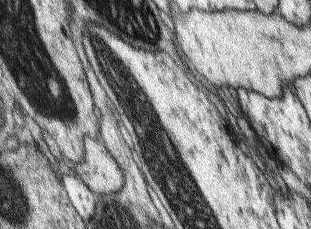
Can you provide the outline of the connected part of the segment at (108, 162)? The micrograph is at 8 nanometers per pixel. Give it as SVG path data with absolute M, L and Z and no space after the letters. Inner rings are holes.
M85 137L85 158L79 166L80 179L97 195L118 194L124 174L100 138Z

